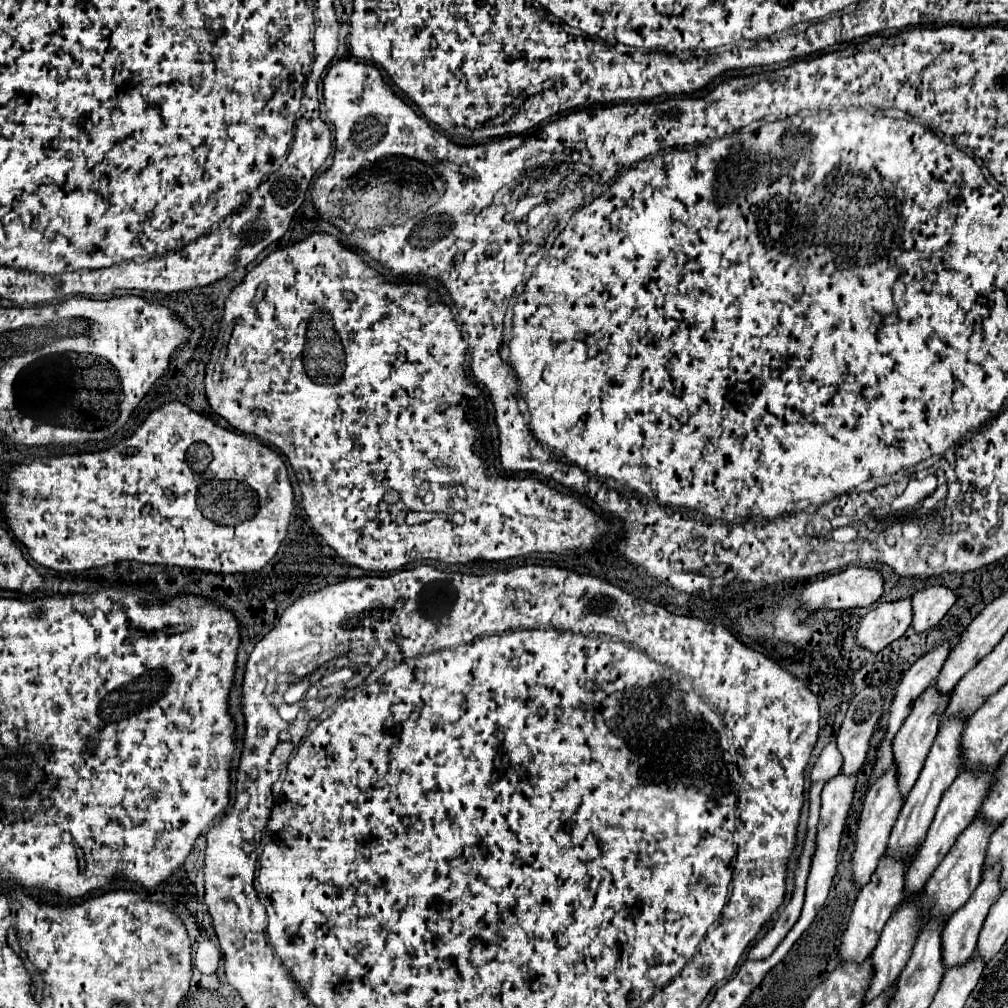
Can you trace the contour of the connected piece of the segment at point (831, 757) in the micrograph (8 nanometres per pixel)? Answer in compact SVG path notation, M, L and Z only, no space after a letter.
M831 742L831 744L827 744L823 748L823 752L821 752L819 760L815 762L815 766L813 766L813 770L811 770L809 776L811 776L813 782L817 782L817 780L827 782L833 776L837 776L837 772L841 772L841 766L843 766L843 756L837 750L837 744Z

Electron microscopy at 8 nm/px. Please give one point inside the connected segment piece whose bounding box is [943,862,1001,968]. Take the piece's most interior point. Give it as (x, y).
(960, 936)

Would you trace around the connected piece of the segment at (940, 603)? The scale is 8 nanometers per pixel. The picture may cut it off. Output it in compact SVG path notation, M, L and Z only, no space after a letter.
M927 586L913 594L913 628L925 632L939 624L947 610L955 604L957 596L947 586Z

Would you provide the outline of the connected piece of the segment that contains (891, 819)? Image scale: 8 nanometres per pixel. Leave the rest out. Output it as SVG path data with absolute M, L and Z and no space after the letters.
M893 762L891 768L883 772L883 776L873 784L873 788L869 788L869 792L865 796L865 804L863 804L863 812L861 812L861 820L859 820L859 830L857 830L857 844L855 844L855 852L853 852L853 880L855 880L857 888L867 884L871 874L875 872L877 862L887 848L889 832L891 832L903 804L905 804L905 796L899 792L897 764Z

